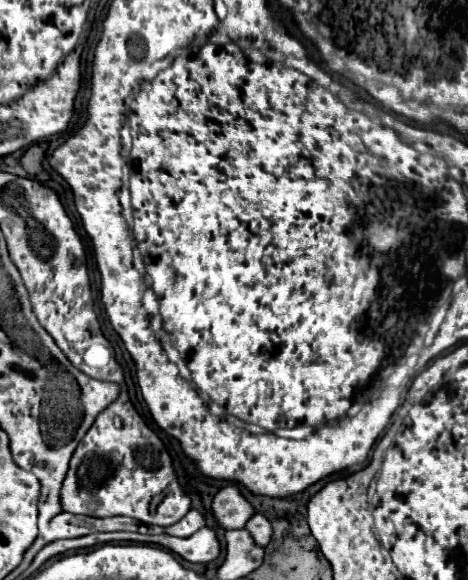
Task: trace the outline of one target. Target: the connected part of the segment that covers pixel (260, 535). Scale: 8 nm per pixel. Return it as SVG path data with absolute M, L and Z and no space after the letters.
M254 514L244 528L250 532L250 536L256 542L256 546L266 546L270 542L272 526L270 526L270 522L262 514Z

